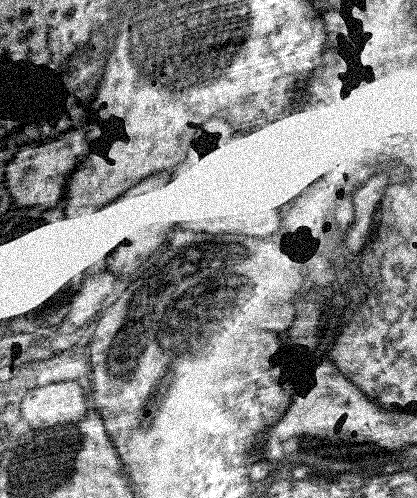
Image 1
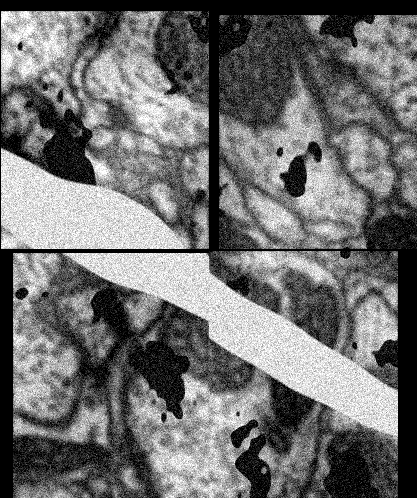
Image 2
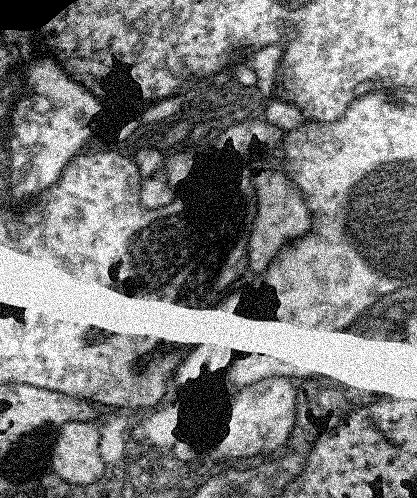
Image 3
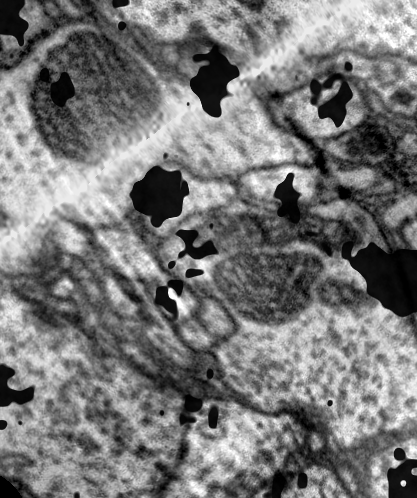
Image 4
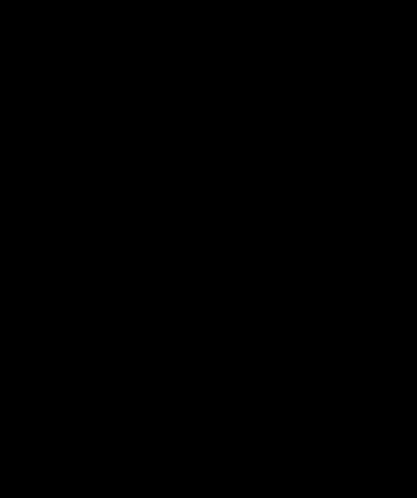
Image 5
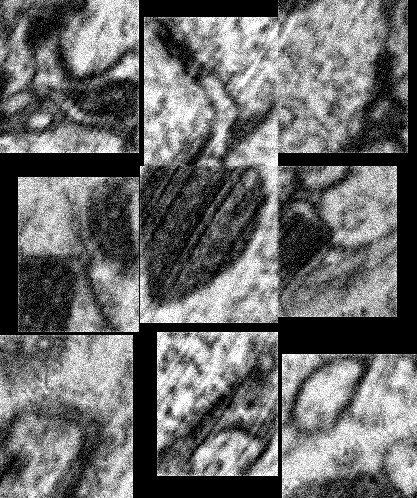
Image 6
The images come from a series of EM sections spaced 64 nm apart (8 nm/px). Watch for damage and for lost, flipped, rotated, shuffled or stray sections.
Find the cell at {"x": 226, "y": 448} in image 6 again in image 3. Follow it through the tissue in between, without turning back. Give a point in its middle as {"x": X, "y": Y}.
{"x": 257, "y": 421}

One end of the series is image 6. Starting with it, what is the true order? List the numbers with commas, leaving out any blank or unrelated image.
6, 2, 1, 4, 3

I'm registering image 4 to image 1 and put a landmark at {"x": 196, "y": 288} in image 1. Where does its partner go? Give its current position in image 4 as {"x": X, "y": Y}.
{"x": 262, "y": 262}

